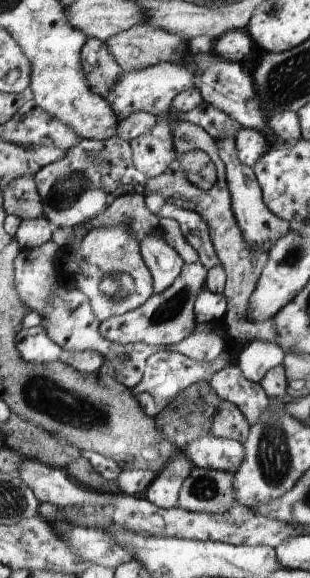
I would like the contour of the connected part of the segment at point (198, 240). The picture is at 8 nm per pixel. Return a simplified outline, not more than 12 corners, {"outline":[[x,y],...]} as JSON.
{"outline":[[167,203],[157,215],[175,219],[199,260],[219,264],[210,226],[200,212]]}

